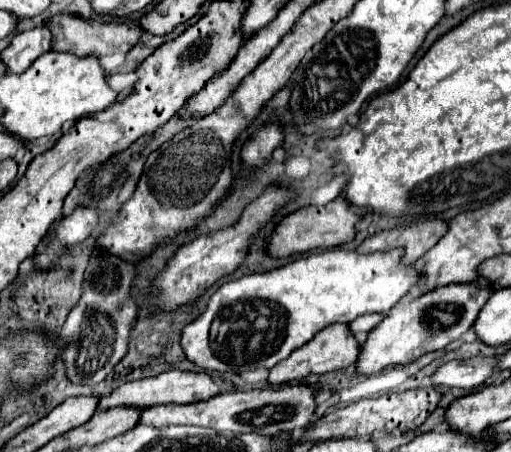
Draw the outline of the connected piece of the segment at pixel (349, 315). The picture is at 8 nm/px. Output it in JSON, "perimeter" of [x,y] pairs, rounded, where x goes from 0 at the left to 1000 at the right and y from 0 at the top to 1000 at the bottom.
{"perimeter":[[[638,555],[595,564],[556,591],[509,608],[481,608],[427,635],[411,657],[399,692],[364,719],[352,737],[352,763],[368,799],[415,825],[470,825],[474,808],[489,816],[536,812],[575,772],[607,754],[622,732],[654,715],[685,715],[716,692],[748,692],[767,684],[779,662],[818,626],[822,600],[814,586],[783,586],[787,555],[705,564],[697,555]]]}

